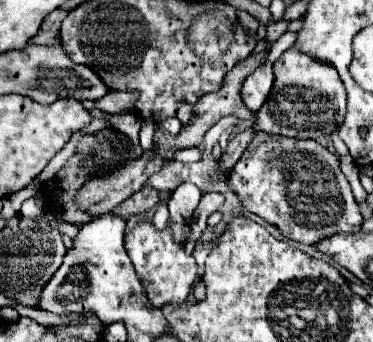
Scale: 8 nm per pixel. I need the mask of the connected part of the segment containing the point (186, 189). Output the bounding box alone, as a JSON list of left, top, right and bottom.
[169,183,201,241]

